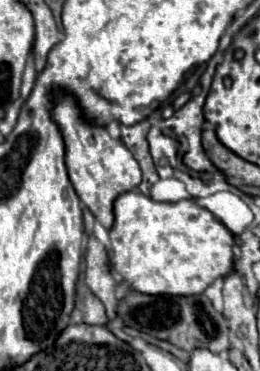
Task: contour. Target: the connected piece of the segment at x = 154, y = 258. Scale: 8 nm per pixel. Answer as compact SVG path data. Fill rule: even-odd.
M124 192L114 202L114 226L110 228L110 266L122 276L122 284L140 294L202 294L216 278L224 278L232 272L232 242L234 234L224 224L214 220L206 208L196 206L192 198L168 204L156 202L140 192Z

